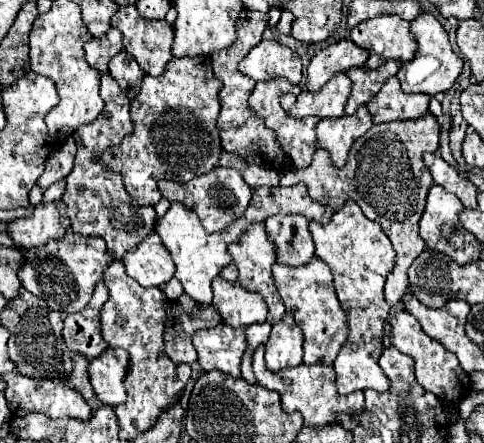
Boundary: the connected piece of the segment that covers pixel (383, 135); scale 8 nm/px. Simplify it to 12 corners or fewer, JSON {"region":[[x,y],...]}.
{"region":[[439,124],[371,126],[343,168],[319,148],[281,174],[339,210],[355,200],[397,252],[391,308],[425,248],[417,222],[433,178]]}

